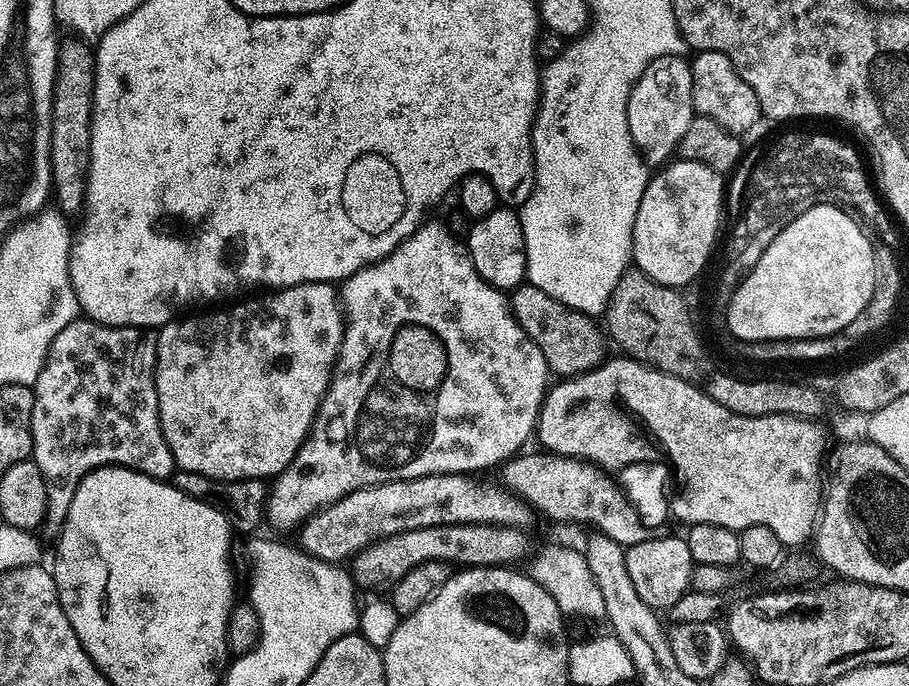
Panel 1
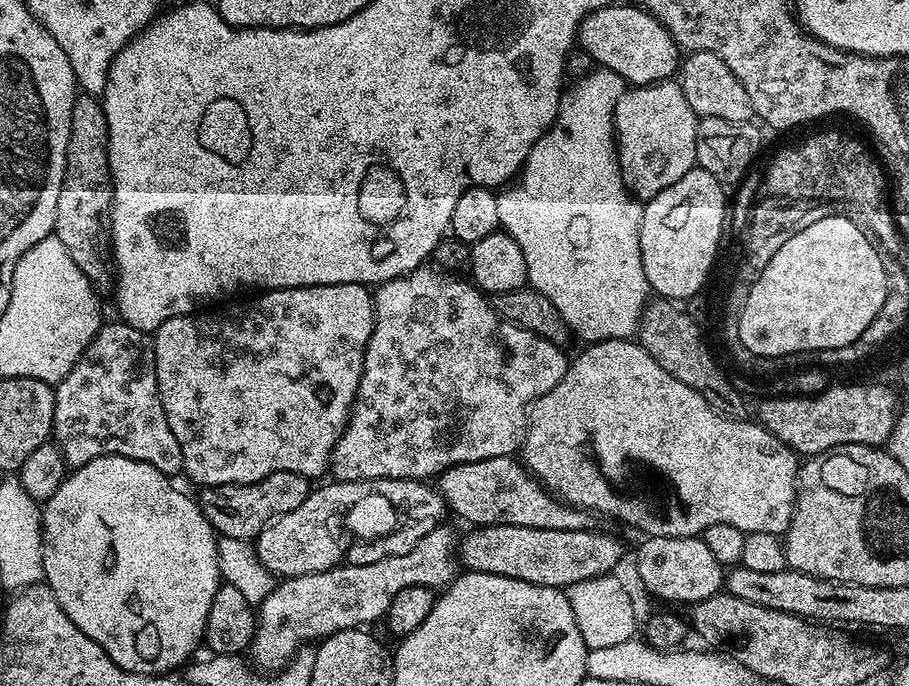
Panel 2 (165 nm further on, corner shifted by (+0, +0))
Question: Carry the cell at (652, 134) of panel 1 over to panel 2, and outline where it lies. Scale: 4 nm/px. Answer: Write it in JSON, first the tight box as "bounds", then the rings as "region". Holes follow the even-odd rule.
{"bounds":[614,79,697,200],"region":[[[675,79],[632,86],[623,92],[616,107],[614,135],[620,170],[635,199],[653,200],[666,186],[674,186],[682,174],[697,167],[697,123],[696,112],[690,110],[690,102]]]}

